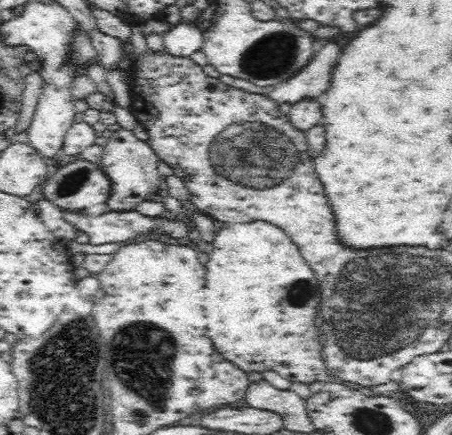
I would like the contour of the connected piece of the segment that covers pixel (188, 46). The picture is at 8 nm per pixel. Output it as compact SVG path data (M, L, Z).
M181 23L173 25L161 34L163 51L173 57L189 57L201 46L201 31L195 24Z

